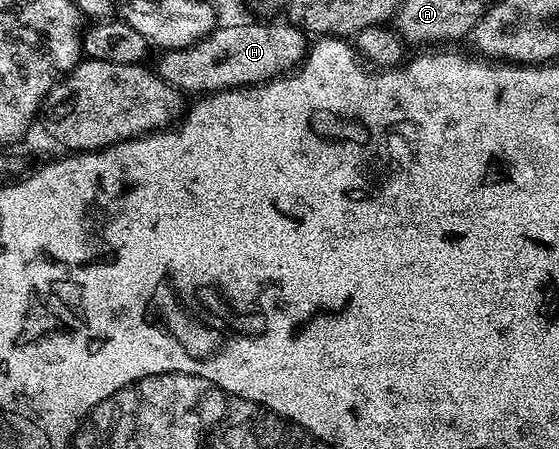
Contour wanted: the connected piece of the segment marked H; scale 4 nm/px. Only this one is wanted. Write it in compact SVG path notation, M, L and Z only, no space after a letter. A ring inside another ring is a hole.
M284 20L252 21L256 22L245 26L221 25L192 46L163 51L160 63L154 66L155 73L185 95L203 96L217 90L233 90L235 86L269 82L303 62L310 45L304 31Z

